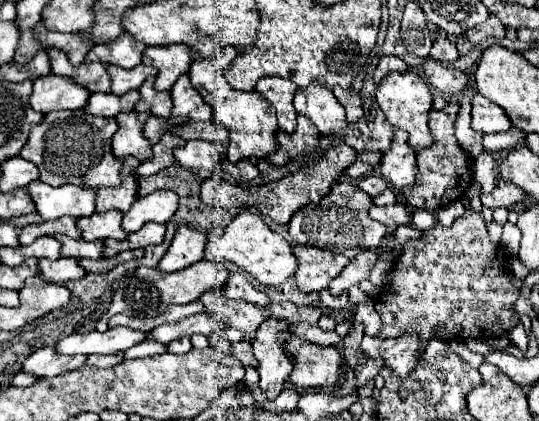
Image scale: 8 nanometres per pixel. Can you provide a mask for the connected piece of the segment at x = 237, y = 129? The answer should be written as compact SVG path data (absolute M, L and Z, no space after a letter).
M227 46L227 48L223 48L221 54L215 54L213 58L197 58L187 72L195 90L203 96L203 100L207 100L211 104L211 108L215 112L215 120L231 130L227 158L233 164L237 164L243 158L261 160L261 158L269 156L271 152L279 150L279 142L275 138L275 134L279 130L275 110L265 100L261 100L259 94L255 94L255 92L235 92L223 76L223 70L237 58L237 54L239 54L237 48Z

